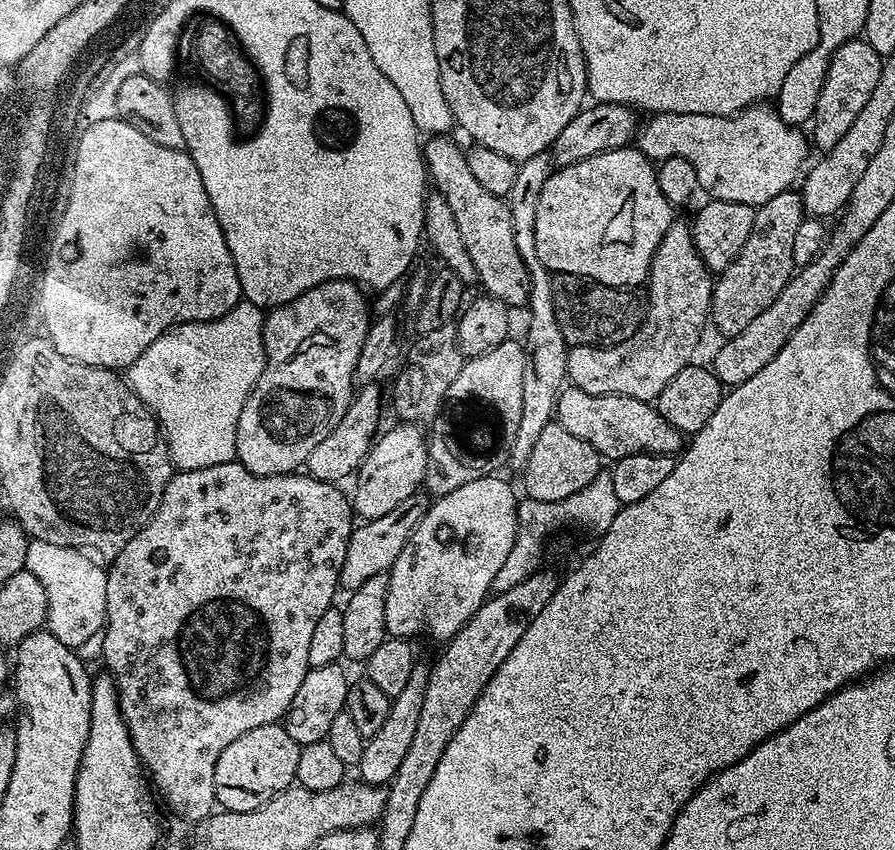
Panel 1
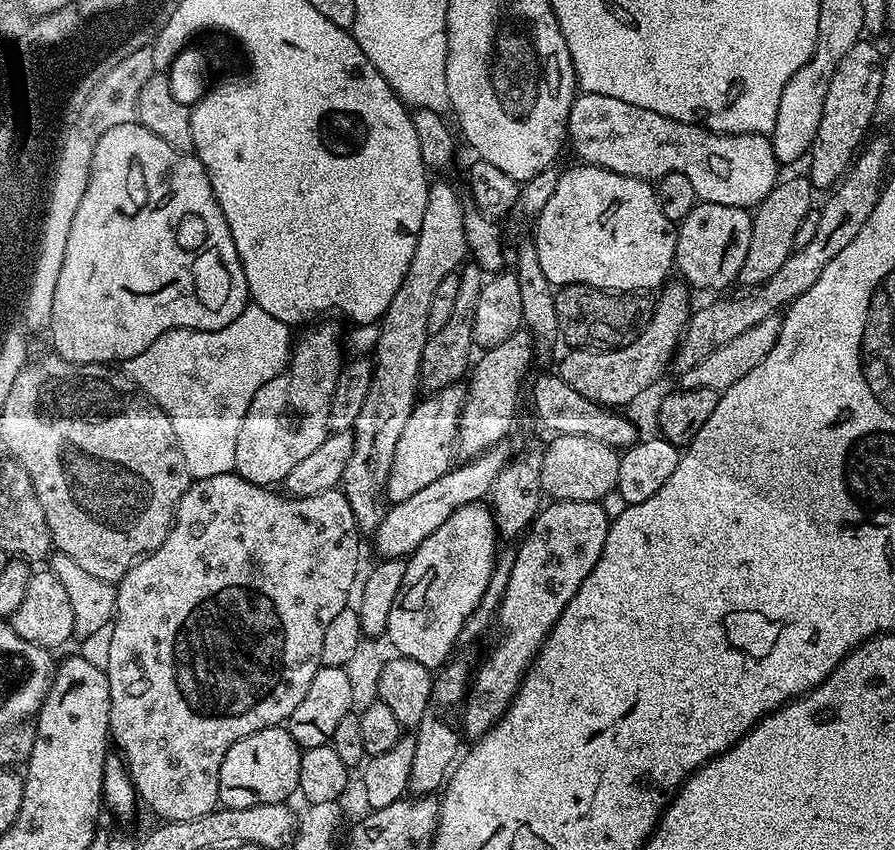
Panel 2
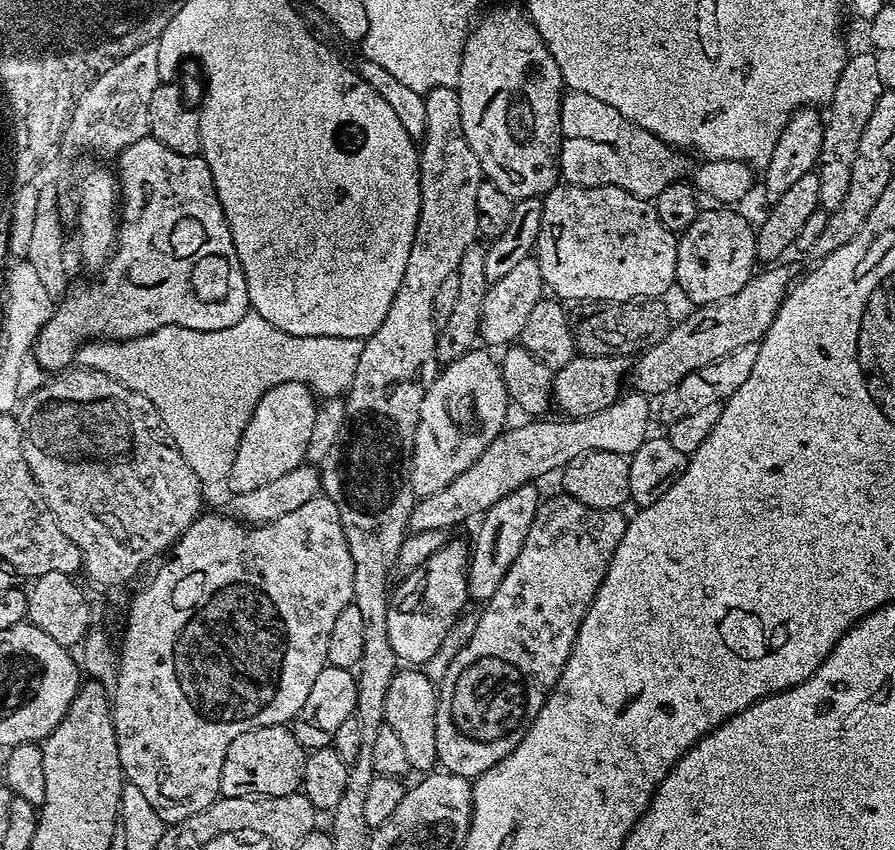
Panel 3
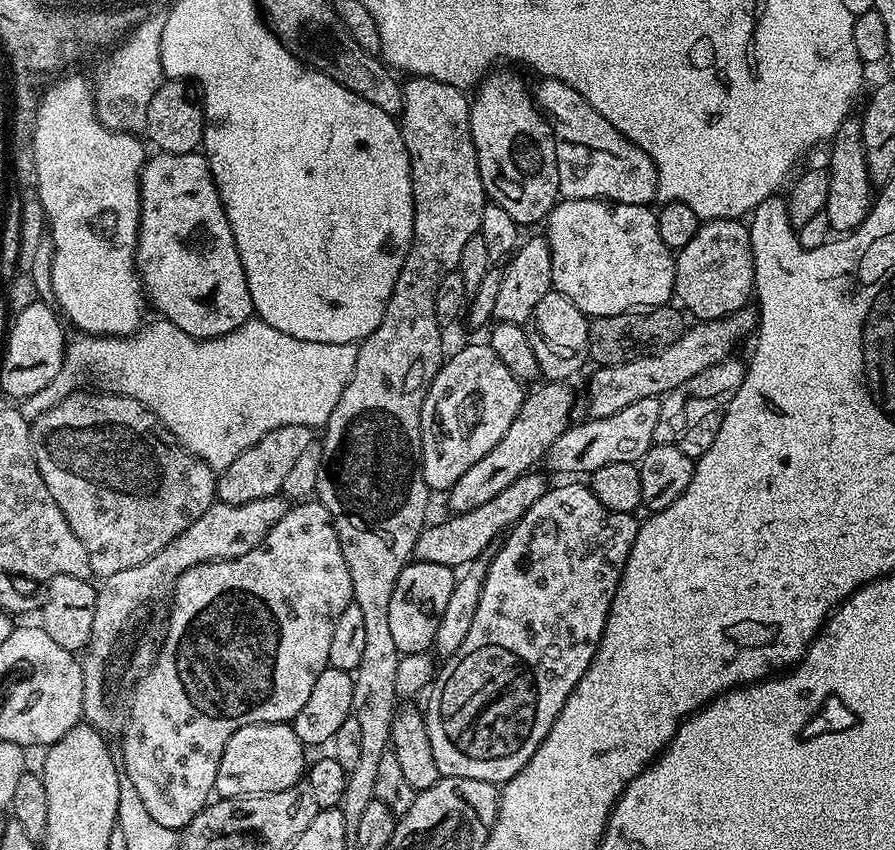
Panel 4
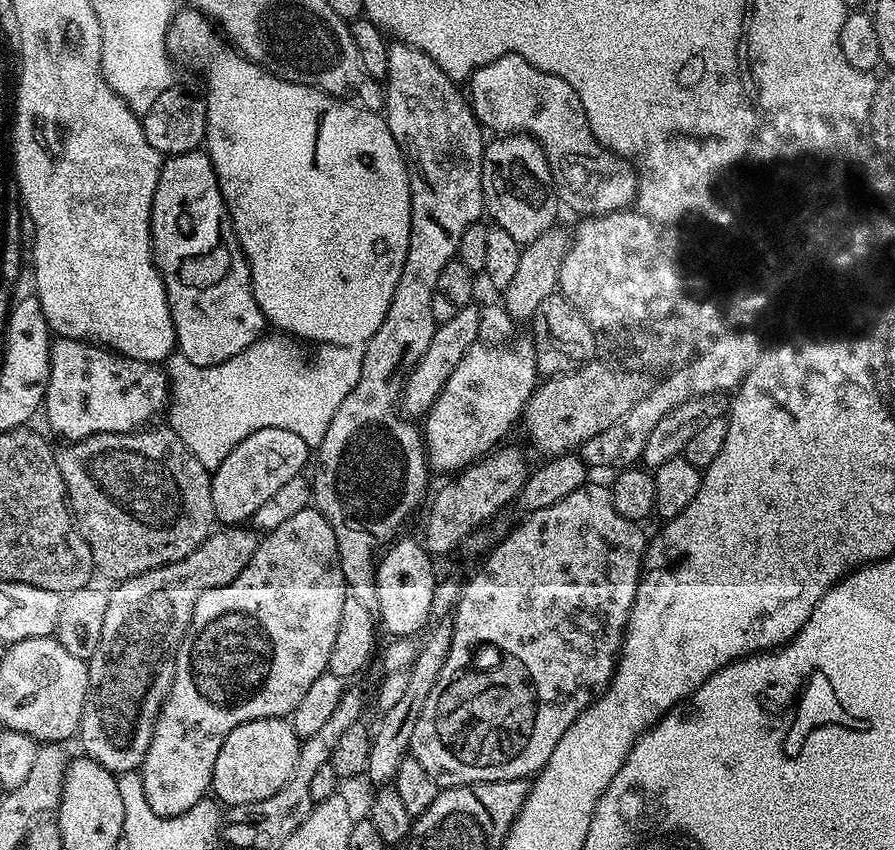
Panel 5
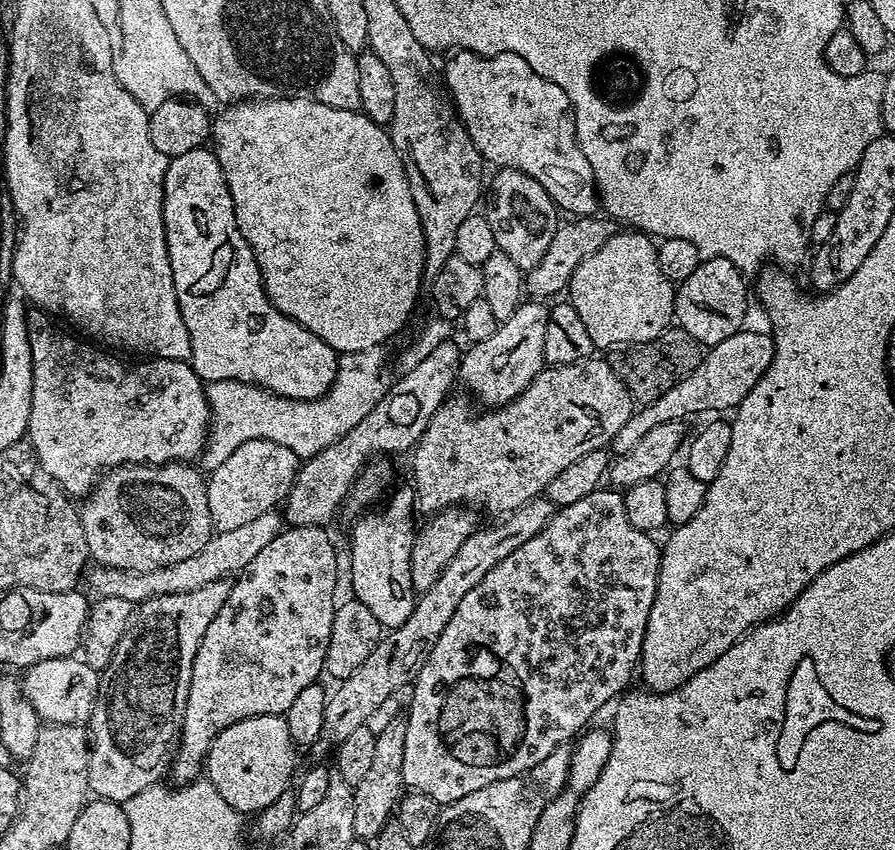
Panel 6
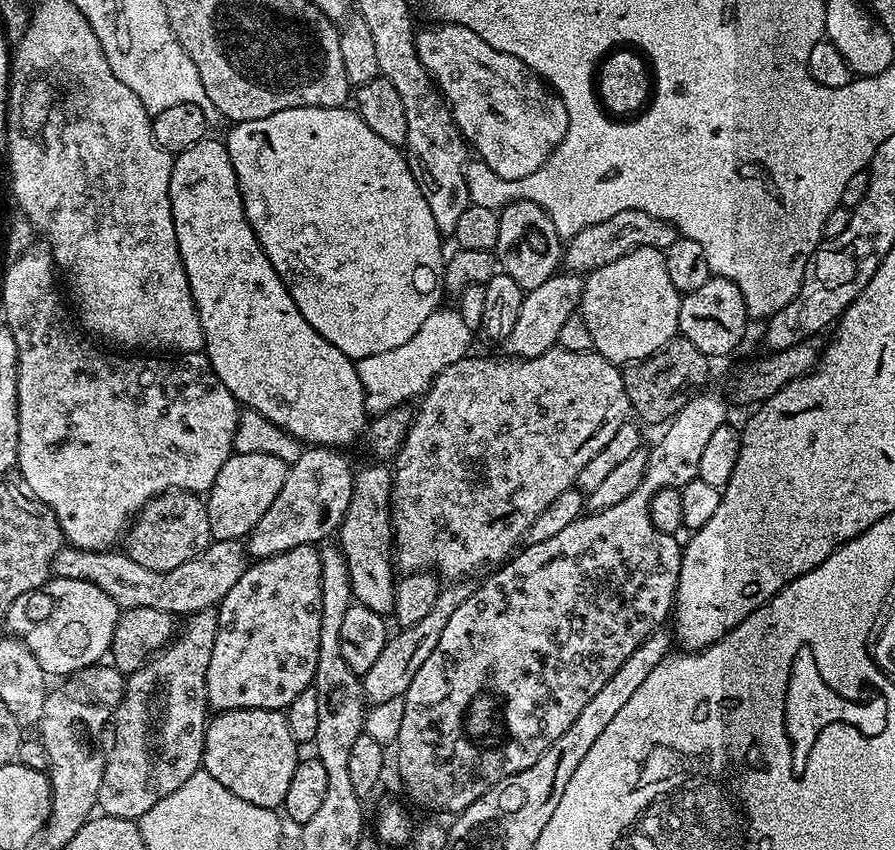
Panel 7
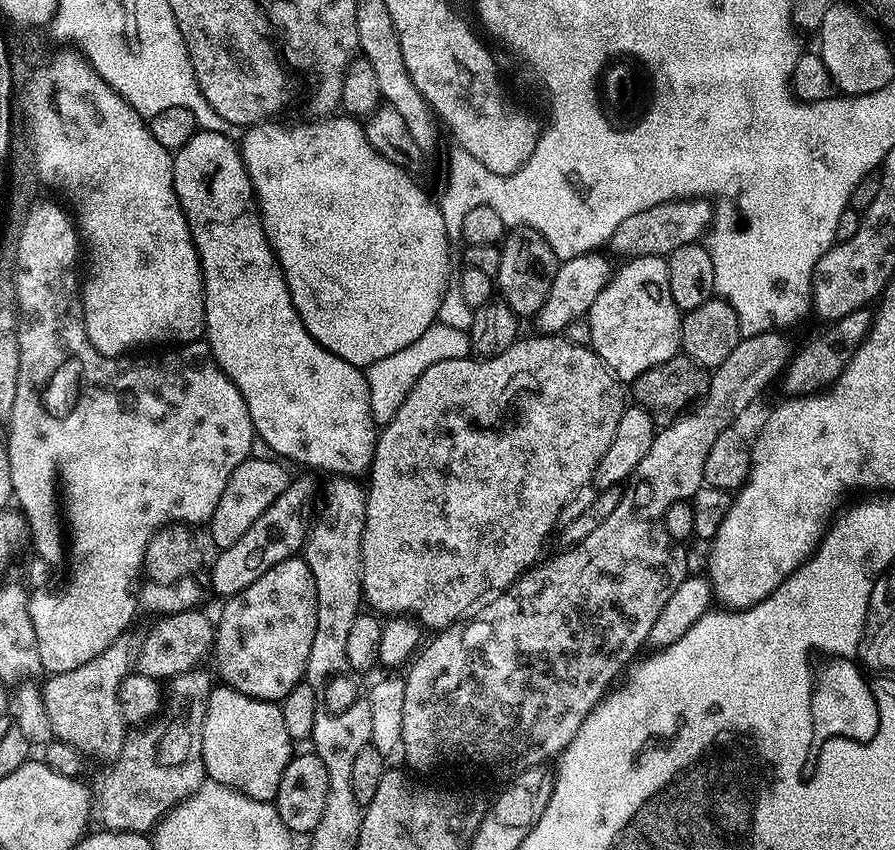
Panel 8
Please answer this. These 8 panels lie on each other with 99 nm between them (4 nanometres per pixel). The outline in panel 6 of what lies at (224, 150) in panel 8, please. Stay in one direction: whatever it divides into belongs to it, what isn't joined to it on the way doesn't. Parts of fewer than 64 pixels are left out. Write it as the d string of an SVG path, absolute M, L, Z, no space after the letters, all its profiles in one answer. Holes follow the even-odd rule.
M211 147L186 150L186 154L178 154L169 159L164 179L164 229L166 230L166 250L170 258L170 270L174 274L174 294L182 310L182 322L186 322L186 334L190 334L190 354L192 355L190 363L198 374L198 378L205 382L237 380L243 384L259 384L260 387L267 388L268 391L284 396L288 400L319 400L320 397L325 396L336 380L338 354L330 345L322 342L322 338L310 334L310 330L306 330L301 324L294 322L286 314L282 314L282 310L273 306L270 298L265 294L260 267L246 238L242 238L242 230L238 230L238 222L234 218L234 202L230 198L230 190L222 174L222 166ZM408 500L390 501L388 508L377 514L376 524L358 524L352 532L351 595L378 618L384 630L402 626L402 622L410 618L418 599L410 572L410 550L416 545L418 524L412 521L414 504Z

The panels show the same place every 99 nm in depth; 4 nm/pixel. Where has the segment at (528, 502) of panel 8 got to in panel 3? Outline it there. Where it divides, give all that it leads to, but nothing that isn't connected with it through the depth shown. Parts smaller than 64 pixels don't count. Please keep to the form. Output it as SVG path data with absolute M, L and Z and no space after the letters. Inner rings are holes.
M768 266L757 271L738 290L738 294L730 294L730 298L718 298L718 302L710 302L693 307L692 313L685 320L675 321L668 332L654 346L644 349L635 357L630 368L630 384L637 392L643 392L649 398L657 398L663 392L675 389L686 378L686 374L698 371L702 366L714 362L718 358L728 356L738 346L759 344L766 330L774 322L782 302L788 297L788 290L794 283L794 275L788 268Z

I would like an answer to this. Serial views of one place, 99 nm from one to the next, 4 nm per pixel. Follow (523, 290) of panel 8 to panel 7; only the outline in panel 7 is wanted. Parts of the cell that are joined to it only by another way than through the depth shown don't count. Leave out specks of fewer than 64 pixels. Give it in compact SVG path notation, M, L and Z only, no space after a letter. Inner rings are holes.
M511 200L498 212L498 242L494 255L499 267L525 292L534 290L556 275L562 264L562 237L554 230L554 222L529 200Z

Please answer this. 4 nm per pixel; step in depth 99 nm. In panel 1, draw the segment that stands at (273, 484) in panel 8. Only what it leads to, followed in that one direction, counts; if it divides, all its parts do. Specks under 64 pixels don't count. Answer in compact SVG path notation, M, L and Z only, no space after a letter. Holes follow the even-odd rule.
M331 280L306 290L306 294L294 298L294 302L283 304L281 308L271 309L265 315L264 369L258 378L258 382L253 386L252 393L246 398L246 406L242 406L242 414L238 418L238 430L236 431L236 460L242 466L246 466L246 470L250 474L286 476L303 469L310 458L310 450L314 450L314 446L318 446L318 442L322 442L322 438L326 438L326 434L330 434L334 430L334 426L338 426L338 422L342 422L342 418L354 398L354 389L358 384L355 376L355 366L358 365L358 356L362 351L370 325L368 300L364 295L366 295L365 289L355 280Z

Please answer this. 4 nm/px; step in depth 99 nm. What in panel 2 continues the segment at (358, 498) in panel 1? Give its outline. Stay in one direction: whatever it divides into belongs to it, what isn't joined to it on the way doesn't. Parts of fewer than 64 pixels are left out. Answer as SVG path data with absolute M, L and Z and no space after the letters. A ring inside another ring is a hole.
M452 384L448 388L442 388L438 392L434 392L424 397L417 403L416 407L413 408L412 413L410 414L410 422L406 422L406 430L402 430L402 438L398 438L398 446L394 446L394 462L390 466L390 478L388 479L388 490L386 493L387 499L391 501L392 504L397 504L402 502L406 498L410 498L418 490L422 490L425 486L430 486L430 482L438 482L438 478L442 478L442 474L446 474L453 467L454 461L452 461L452 452L454 456L454 449L458 444L458 429L460 426L460 411L464 405L464 398L466 392L460 384Z

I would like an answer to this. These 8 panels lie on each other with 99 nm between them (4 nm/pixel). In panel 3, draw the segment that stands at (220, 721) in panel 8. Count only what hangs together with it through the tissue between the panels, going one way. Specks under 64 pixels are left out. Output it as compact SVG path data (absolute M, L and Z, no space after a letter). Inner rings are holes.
M282 724L255 728L246 734L238 734L238 738L230 742L230 750L226 750L226 758L222 762L220 796L245 796L246 794L285 796L291 792L301 791L304 783L305 755L306 749L298 742L298 738L294 738L291 727Z

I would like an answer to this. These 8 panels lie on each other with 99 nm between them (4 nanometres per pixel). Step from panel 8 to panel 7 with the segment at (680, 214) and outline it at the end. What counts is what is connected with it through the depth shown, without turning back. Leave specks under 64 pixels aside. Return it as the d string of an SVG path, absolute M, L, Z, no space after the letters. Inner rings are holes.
M622 210L622 214L614 214L606 222L598 222L578 230L563 245L562 264L567 271L587 274L606 266L606 262L614 262L622 254L638 248L669 248L678 239L674 225L662 218L654 218L654 214L646 214L642 210Z

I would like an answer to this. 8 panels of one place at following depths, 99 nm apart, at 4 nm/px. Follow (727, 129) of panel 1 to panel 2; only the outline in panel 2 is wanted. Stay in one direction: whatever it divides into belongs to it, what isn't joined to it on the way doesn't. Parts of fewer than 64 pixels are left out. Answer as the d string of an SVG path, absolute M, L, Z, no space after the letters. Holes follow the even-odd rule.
M580 92L570 106L568 135L570 148L576 151L576 160L596 164L599 168L614 170L632 178L655 182L666 174L686 174L700 202L718 202L718 206L738 206L755 209L770 194L778 181L778 161L772 153L772 141L759 132L734 134L733 132L709 132L698 124L680 124L674 118L654 114L654 110L642 110L642 106L630 106L622 98L610 98L606 94Z

